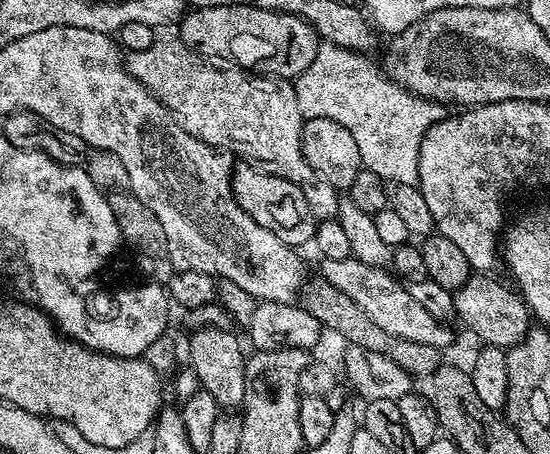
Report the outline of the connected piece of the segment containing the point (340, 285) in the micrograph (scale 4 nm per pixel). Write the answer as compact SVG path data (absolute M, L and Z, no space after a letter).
M353 256L344 260L322 258L320 264L322 264L321 281L354 302L367 313L373 324L384 328L392 336L437 348L445 348L444 346L453 340L454 334L448 328L450 326L445 321L434 319L423 306L412 300L407 287L401 281L394 282L396 278L393 273L369 266Z

